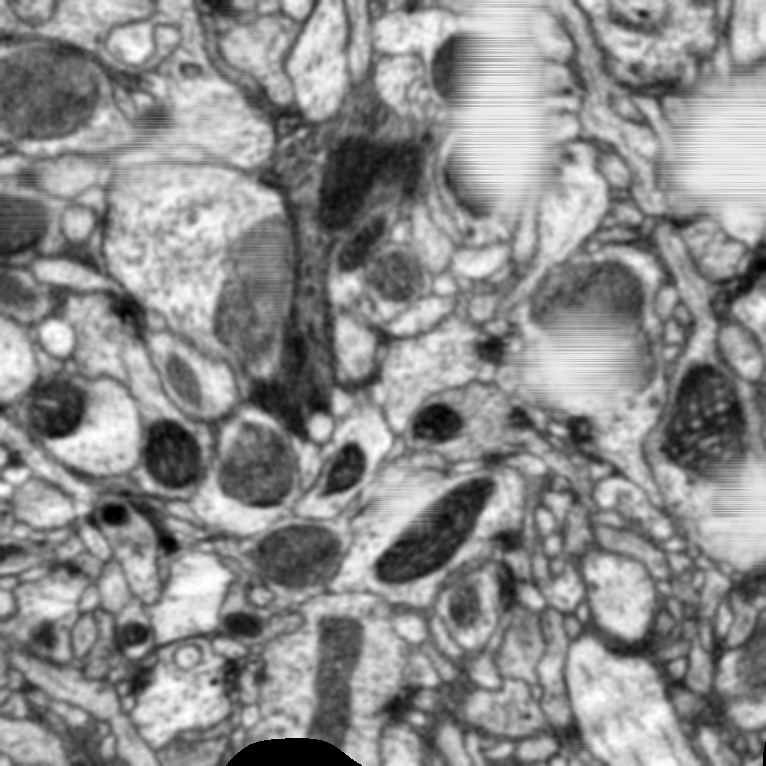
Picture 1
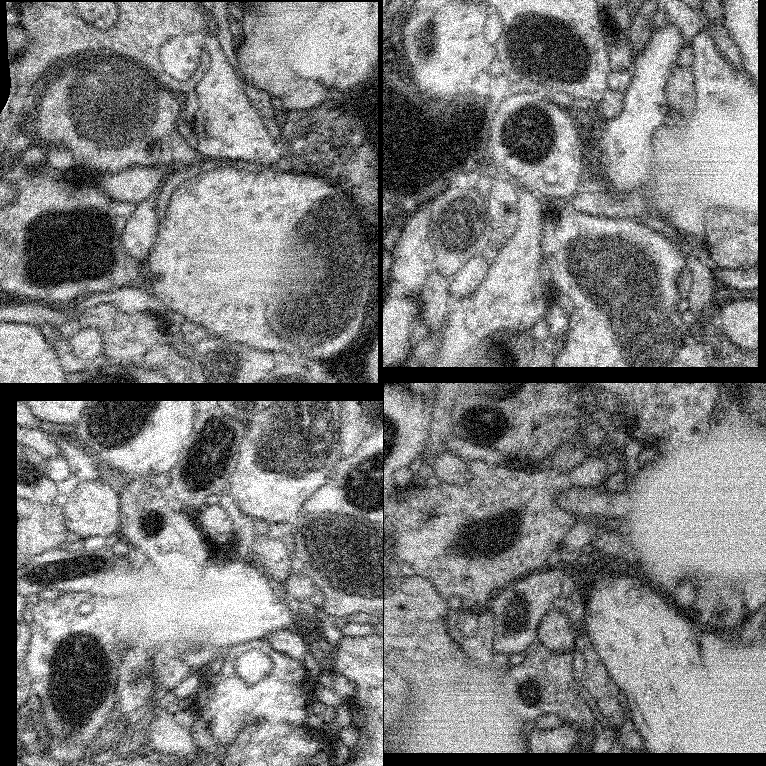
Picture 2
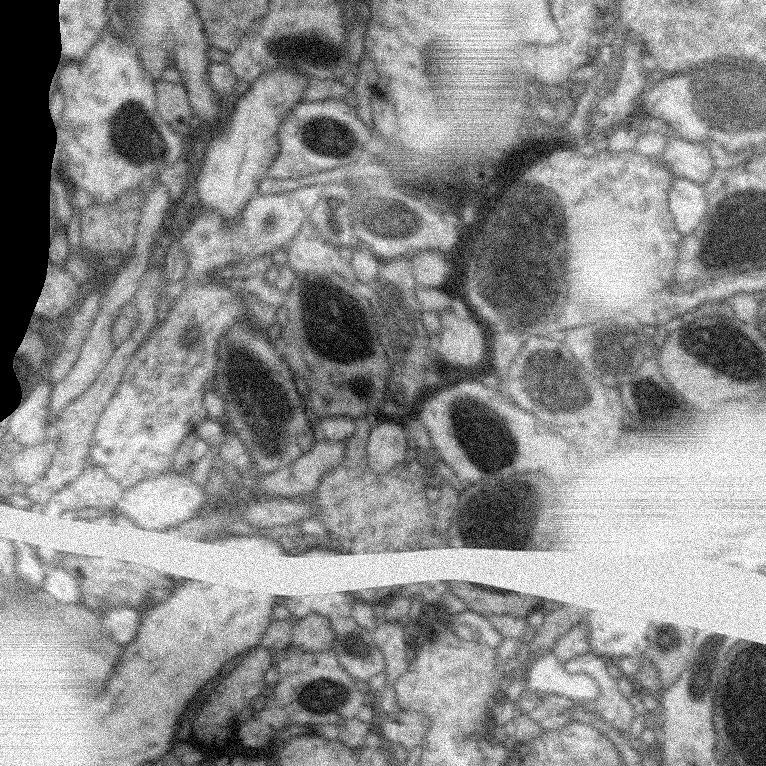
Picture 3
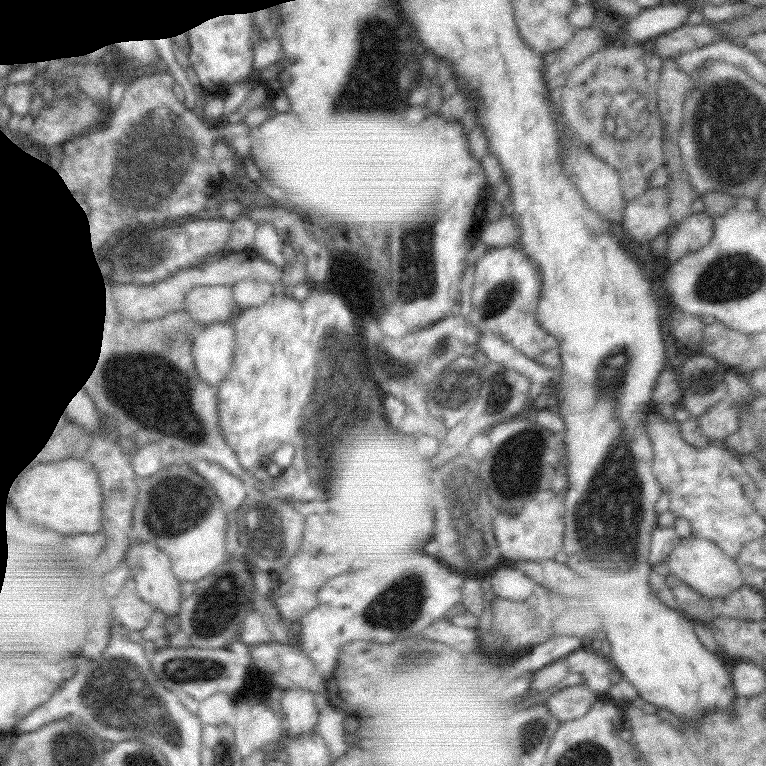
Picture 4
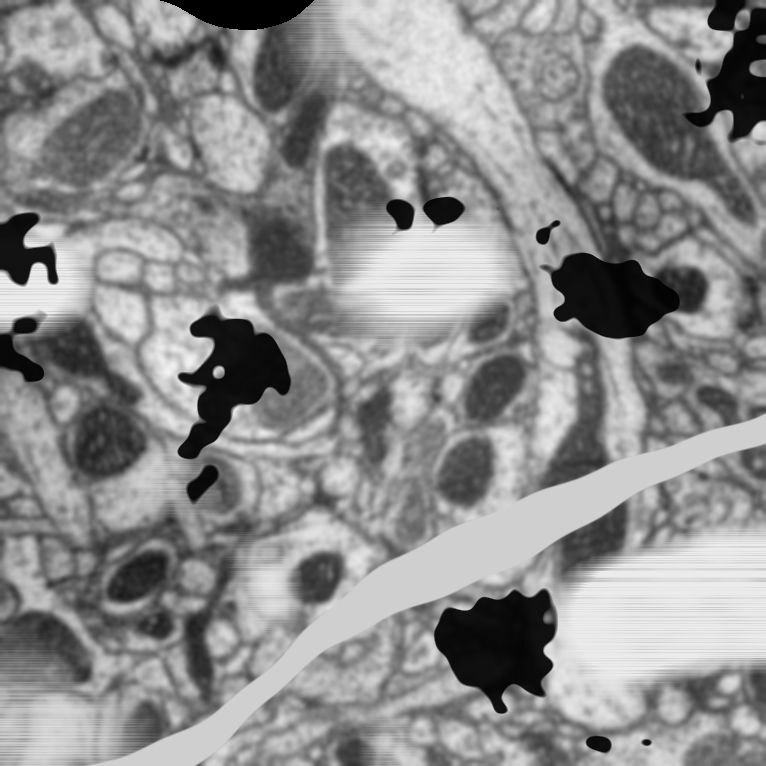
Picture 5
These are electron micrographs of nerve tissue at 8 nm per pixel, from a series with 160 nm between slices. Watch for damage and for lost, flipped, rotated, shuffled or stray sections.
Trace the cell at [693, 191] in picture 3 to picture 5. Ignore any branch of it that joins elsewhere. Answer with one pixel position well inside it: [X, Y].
[123, 309]

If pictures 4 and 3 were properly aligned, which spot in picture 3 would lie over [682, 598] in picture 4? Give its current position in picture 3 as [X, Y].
[194, 513]

